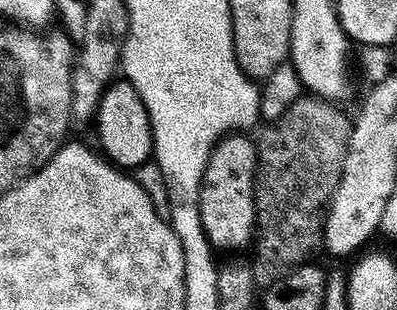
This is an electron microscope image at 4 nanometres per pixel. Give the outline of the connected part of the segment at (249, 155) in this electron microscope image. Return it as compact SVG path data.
M231 132L219 138L210 150L204 168L204 176L200 184L200 224L204 224L204 232L208 236L215 251L242 250L249 247L256 238L256 219L254 216L254 174L258 170L258 144L246 132Z

